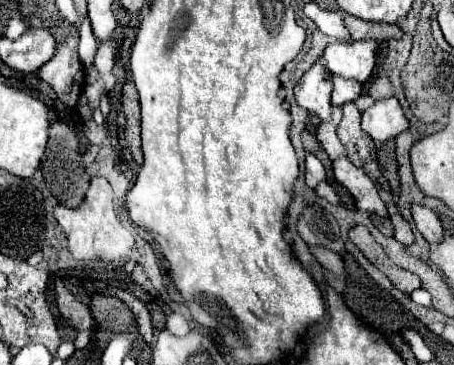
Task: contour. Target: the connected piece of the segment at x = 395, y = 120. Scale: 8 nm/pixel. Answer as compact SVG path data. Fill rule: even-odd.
M392 96L386 100L376 100L362 114L362 130L372 136L376 142L386 142L396 138L400 132L406 132L408 118L402 112L400 102Z

